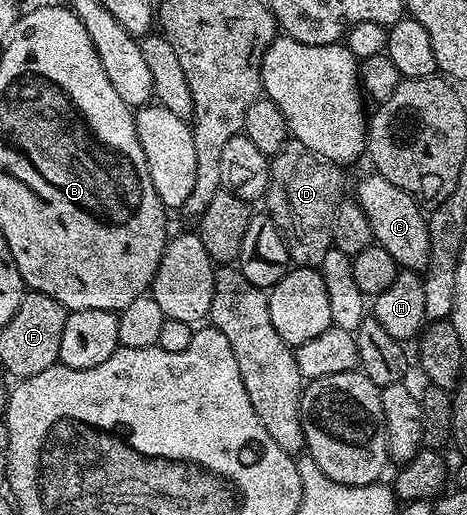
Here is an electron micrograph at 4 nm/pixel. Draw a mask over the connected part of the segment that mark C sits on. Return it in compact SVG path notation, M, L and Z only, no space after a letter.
M377 172L368 173L368 177L363 177L356 183L353 199L359 204L361 211L365 211L365 219L369 219L374 244L380 245L395 260L400 270L426 270L430 261L428 214L415 198L401 191L401 187L393 187L389 179Z

